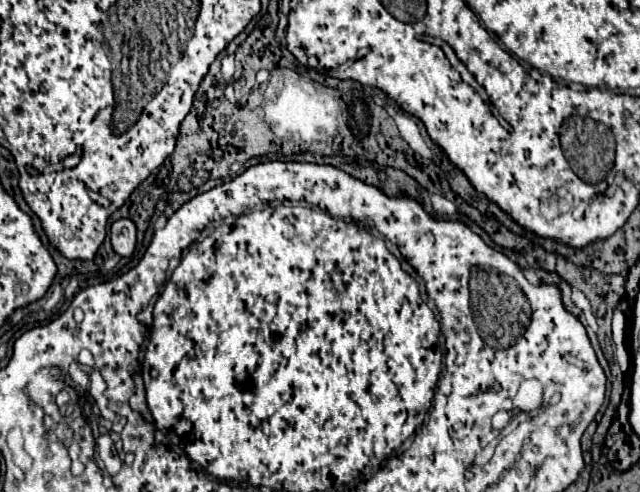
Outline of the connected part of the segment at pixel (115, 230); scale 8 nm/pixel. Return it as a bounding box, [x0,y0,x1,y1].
[111,219,137,257]

